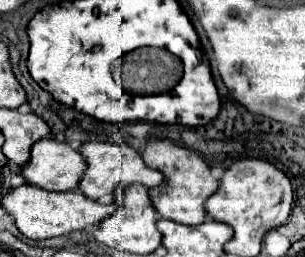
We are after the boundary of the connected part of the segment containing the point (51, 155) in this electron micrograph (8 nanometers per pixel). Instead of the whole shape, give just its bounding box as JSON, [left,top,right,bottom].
[17,136,85,190]

